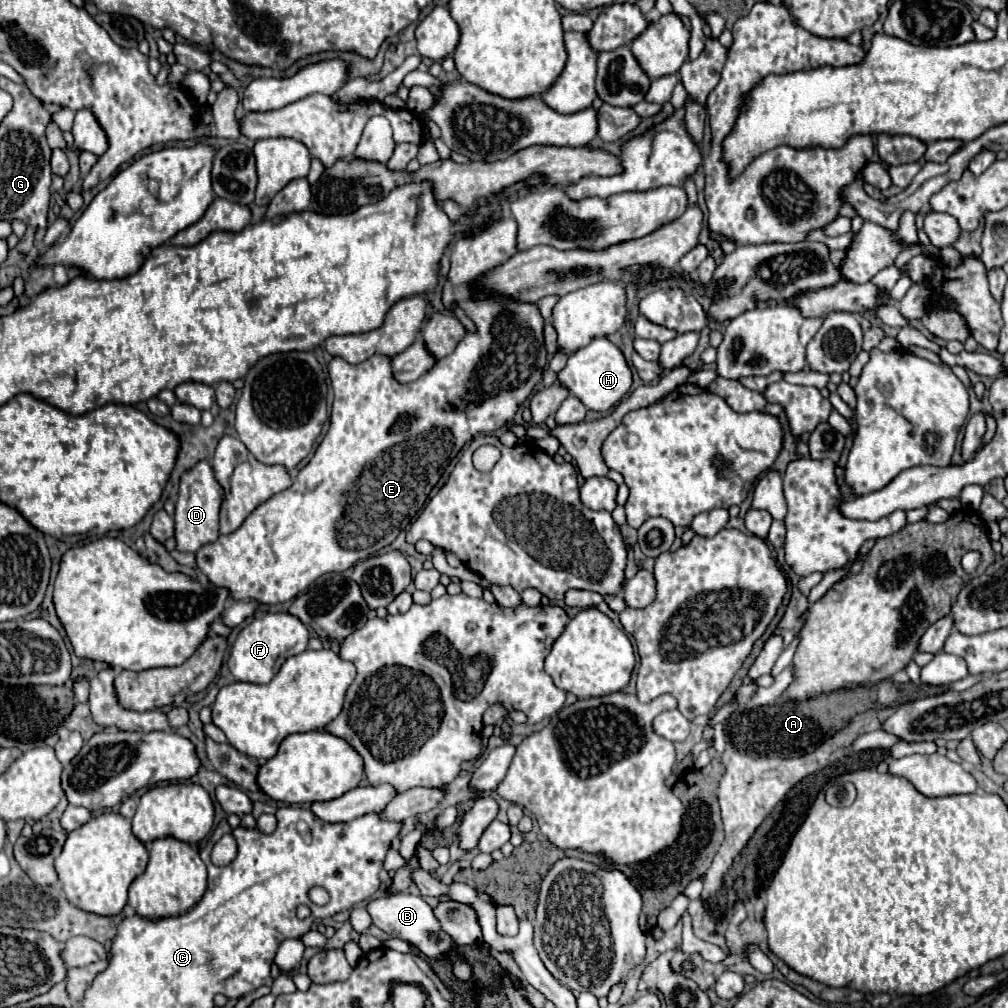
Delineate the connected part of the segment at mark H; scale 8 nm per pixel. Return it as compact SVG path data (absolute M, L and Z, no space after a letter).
M595 338L591 344L571 354L567 366L557 374L557 378L573 396L577 396L589 410L595 412L607 412L609 408L617 406L633 382L633 374L623 352L607 338Z

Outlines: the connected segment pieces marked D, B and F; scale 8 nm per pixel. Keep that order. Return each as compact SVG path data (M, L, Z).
M199 462L187 470L179 484L179 500L175 504L175 542L181 552L197 552L205 544L211 544L219 538L219 506L223 490L213 478L209 462Z
M399 892L399 894L387 896L387 898L375 898L375 900L371 900L367 904L367 912L371 914L375 926L385 930L389 936L397 936L397 938L401 938L405 942L411 942L427 958L437 958L437 956L453 954L455 942L439 928L439 922L433 916L433 908L429 904L425 904L419 896Z
M267 612L239 632L227 660L229 672L235 676L235 680L241 682L267 684L289 656L297 656L307 650L307 642L309 630L297 616L291 616L289 612Z

